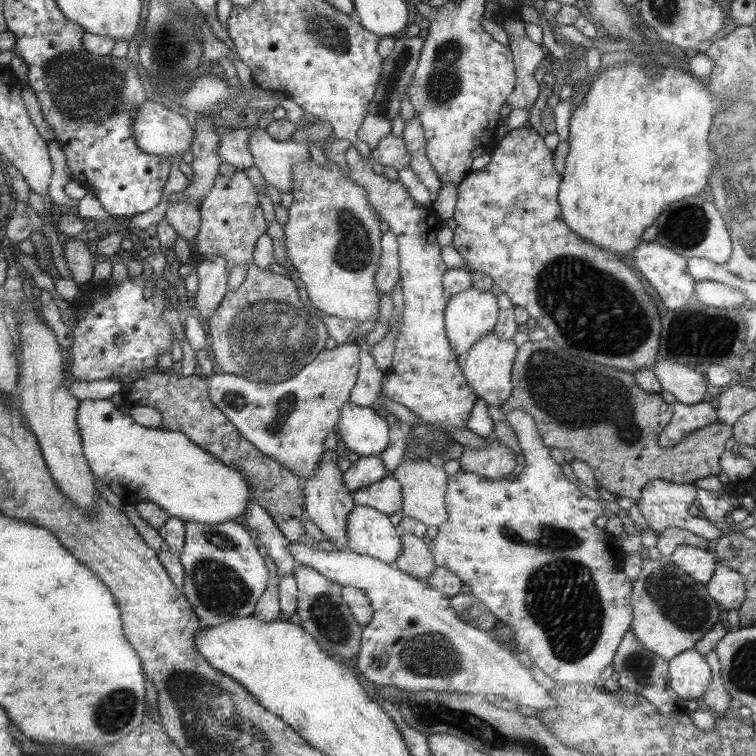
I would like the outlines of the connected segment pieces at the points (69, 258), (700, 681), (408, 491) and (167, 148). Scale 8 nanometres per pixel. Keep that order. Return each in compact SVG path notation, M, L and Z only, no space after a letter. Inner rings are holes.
M74 239L63 243L63 258L75 284L80 286L91 280L95 261L86 242Z
M694 648L677 654L667 661L670 687L682 700L696 700L708 690L711 668L704 655Z
M423 458L411 461L404 461L395 467L393 479L400 484L403 495L402 515L409 516L421 522L426 527L439 527L447 523L448 511L446 510L445 490L447 490L448 476L443 469L434 468L428 460Z
M151 96L137 108L133 118L136 145L146 155L169 158L191 149L195 135L183 116L169 112Z

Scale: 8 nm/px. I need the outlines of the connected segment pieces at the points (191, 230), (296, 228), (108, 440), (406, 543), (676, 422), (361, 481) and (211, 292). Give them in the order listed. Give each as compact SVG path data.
M178 198L178 202L169 204L164 219L177 236L181 236L188 243L194 242L200 227L200 212L197 206L186 204L182 198Z
M308 160L294 164L292 192L285 202L288 213L287 222L282 226L287 258L299 273L305 286L310 303L323 314L336 316L341 320L357 320L365 322L378 314L378 290L376 286L376 270L379 268L382 248L379 238L382 232L372 205L365 198L365 191L350 179L343 177L337 165L327 160L325 166L319 167L315 161Z
M109 399L81 400L80 409L77 410L77 424L89 470L120 499L131 496L133 504L152 502L160 506L169 517L199 524L237 521L245 514L245 507L252 499L245 479L233 468L221 463L214 455L198 447L187 435L141 426L129 413L121 413Z
M400 532L400 538L403 542L402 552L393 565L405 574L412 575L414 579L424 582L437 567L428 545L411 534Z
M675 401L671 406L672 418L659 436L659 445L665 449L671 449L690 432L718 422L716 410L708 402L684 405Z
M359 457L355 463L351 463L351 466L343 474L345 489L352 496L357 489L373 485L385 476L385 467L383 467L383 463L378 457Z
M215 256L201 262L195 268L198 276L198 288L195 293L195 305L203 320L207 320L215 310L216 304L224 297L228 290L225 258Z

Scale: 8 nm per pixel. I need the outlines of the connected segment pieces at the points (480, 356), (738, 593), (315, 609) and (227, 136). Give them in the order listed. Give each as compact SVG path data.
M492 333L480 338L461 360L461 369L468 385L472 387L472 391L477 397L482 398L491 406L499 407L501 404L505 404L508 398L512 396L511 366L515 364L517 349L517 346L515 346L512 340L497 338Z
M717 565L712 580L704 586L708 587L709 595L722 609L739 609L744 600L744 578L732 568Z
M298 563L295 564L293 574L296 580L295 613L299 615L300 625L335 662L345 662L353 667L360 650L363 628L354 618L348 604L341 598L342 586L325 578L316 570Z
M240 125L240 127L227 130L220 138L217 154L222 162L231 164L237 170L251 168L254 165L252 154L249 150L250 132Z

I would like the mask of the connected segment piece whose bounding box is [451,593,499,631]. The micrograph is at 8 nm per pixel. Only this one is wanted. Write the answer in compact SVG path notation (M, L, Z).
M469 593L454 595L451 607L465 623L479 630L487 631L499 622L488 607Z

